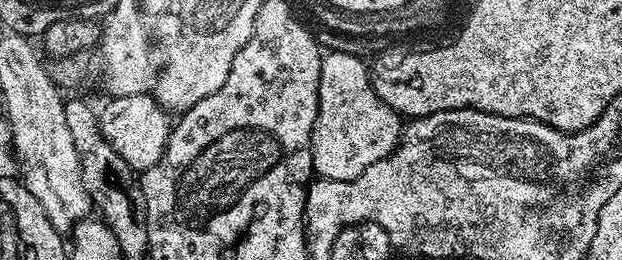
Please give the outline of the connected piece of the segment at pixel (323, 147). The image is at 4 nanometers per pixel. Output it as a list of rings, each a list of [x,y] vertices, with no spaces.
[[[336,50],[333,54],[325,53],[320,60],[320,83],[318,84],[318,116],[312,129],[312,169],[321,178],[349,182],[358,176],[370,164],[378,164],[391,154],[400,144],[402,118],[379,98],[372,87],[369,67],[364,67],[360,58]]]

